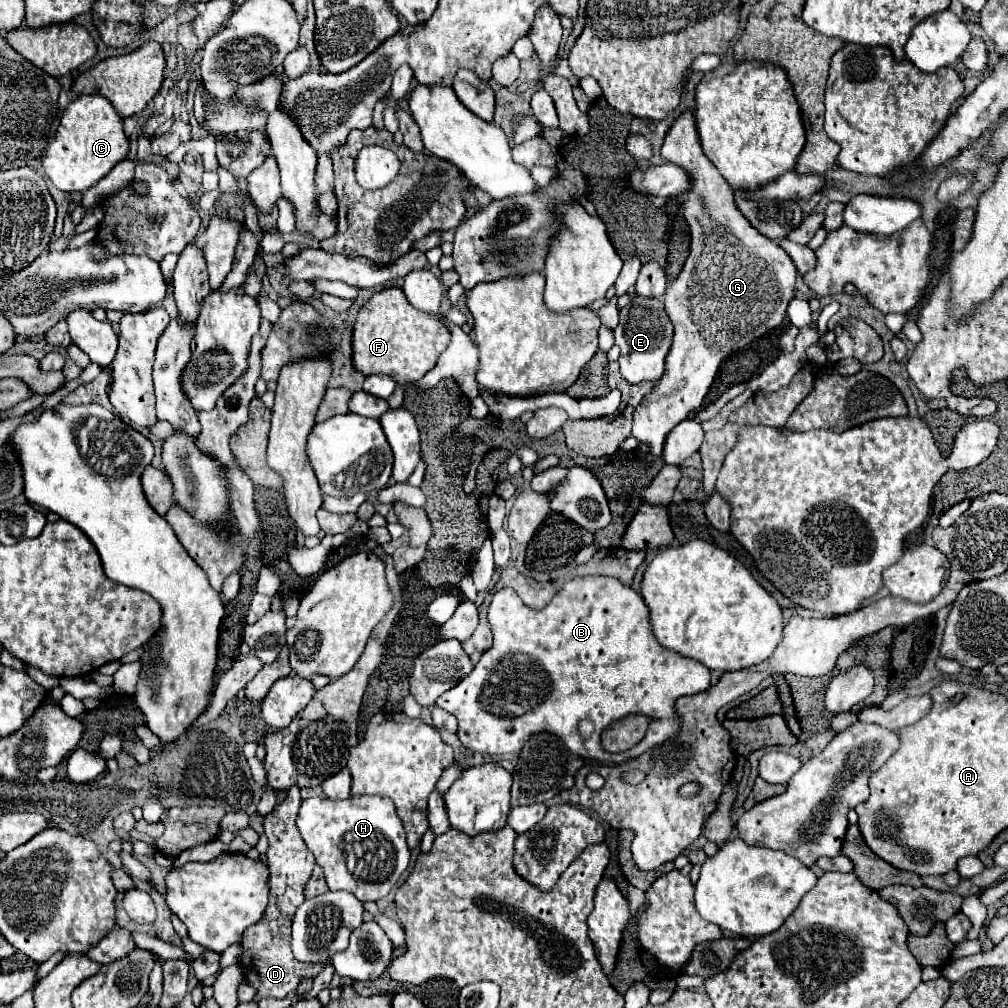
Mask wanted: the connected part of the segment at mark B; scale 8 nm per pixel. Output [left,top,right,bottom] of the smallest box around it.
[436,576,710,764]

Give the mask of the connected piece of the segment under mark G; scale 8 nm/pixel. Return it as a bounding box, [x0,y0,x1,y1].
[632,112,796,456]

